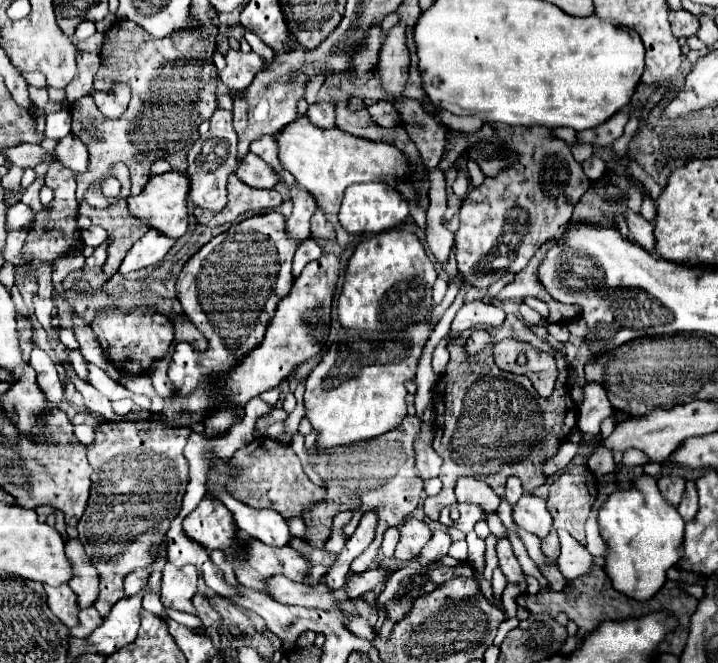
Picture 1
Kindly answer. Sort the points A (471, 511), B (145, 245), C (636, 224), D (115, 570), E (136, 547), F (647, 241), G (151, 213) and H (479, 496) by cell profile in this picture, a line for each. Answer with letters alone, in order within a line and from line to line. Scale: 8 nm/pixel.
A
B
C F
D E
G
H

